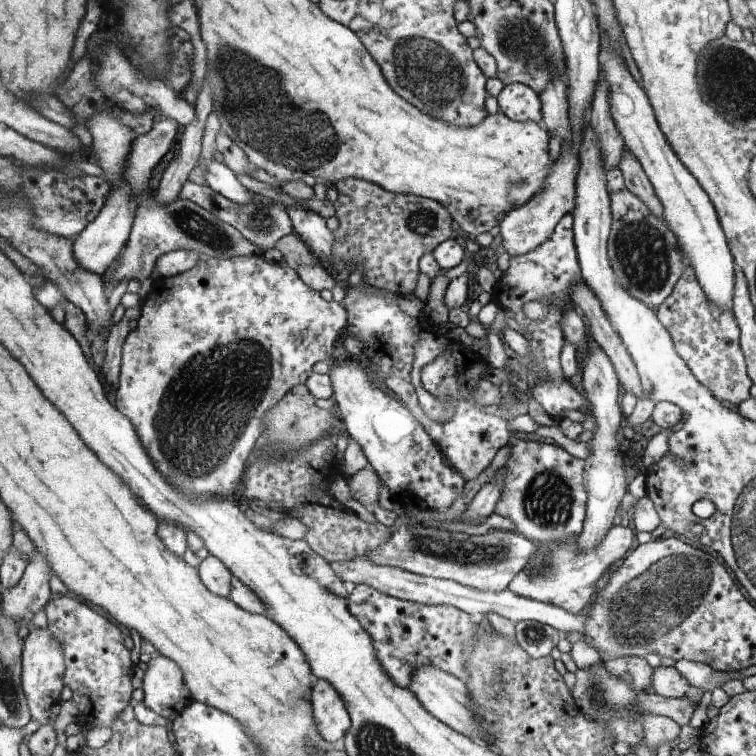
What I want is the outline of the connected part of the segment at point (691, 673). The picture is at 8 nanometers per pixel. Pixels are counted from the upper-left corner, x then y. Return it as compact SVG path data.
M681 659L680 661L676 661L676 667L679 669L679 672L681 672L681 674L690 682L691 686L701 688L703 691L704 690L715 690L715 688L723 686L729 679L734 679L734 678L729 678L729 672L718 671L716 668L713 668L712 666L709 666L708 664L699 663L697 661L690 661L690 660L687 660L687 659Z

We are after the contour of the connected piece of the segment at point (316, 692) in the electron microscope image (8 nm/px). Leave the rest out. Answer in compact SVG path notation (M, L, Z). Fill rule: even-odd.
M325 679L312 688L311 701L321 738L339 742L351 728L351 715L340 692Z

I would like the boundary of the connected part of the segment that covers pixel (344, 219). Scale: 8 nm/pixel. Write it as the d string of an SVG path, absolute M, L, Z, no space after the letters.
M353 177L340 180L334 187L338 192L334 203L336 218L339 220L339 226L334 231L336 241L332 250L336 266L340 270L351 260L355 265L351 272L362 266L367 284L379 290L387 290L399 297L413 294L421 272L420 260L427 253L434 252L440 244L453 238L454 216L439 201L417 195L394 193L365 179Z

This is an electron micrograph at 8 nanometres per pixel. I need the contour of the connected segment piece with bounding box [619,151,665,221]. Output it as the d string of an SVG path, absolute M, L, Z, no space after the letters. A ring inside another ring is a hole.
M625 151L619 168L623 171L626 188L641 198L651 209L651 212L655 213L655 216L665 221L663 203L651 179L647 176L641 161L635 155L631 154L631 152Z

